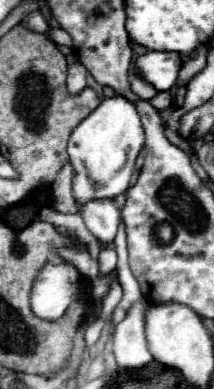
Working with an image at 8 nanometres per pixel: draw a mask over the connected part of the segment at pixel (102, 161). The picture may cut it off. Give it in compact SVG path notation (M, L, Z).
M121 94L103 98L101 104L73 130L67 146L75 170L73 196L77 204L89 202L93 198L119 196L129 186L129 180L135 172L135 160L143 144L145 132L141 126L141 116L137 112L137 102Z

